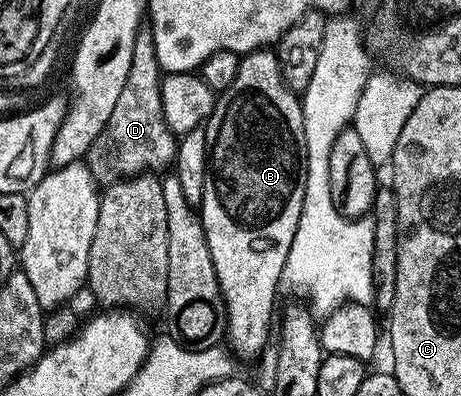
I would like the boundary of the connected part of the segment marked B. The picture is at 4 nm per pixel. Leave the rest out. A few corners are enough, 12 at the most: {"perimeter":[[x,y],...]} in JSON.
{"perimeter":[[252,50],[206,123],[198,213],[226,346],[256,358],[298,232],[302,102]]}

